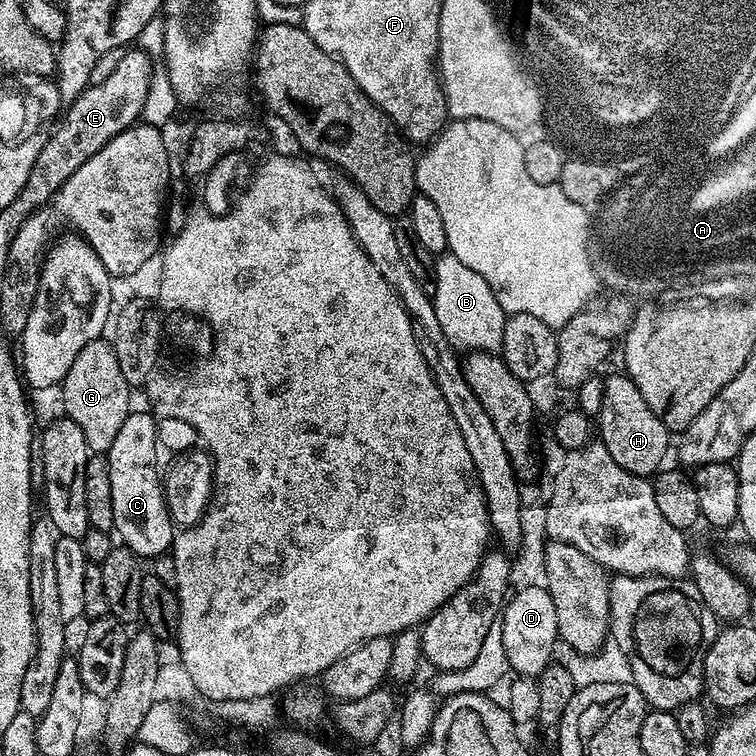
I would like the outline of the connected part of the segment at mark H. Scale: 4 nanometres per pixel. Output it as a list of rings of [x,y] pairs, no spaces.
[[[627,374],[607,377],[604,383],[604,397],[598,415],[598,436],[604,448],[610,450],[610,458],[622,466],[622,470],[630,470],[635,476],[651,477],[665,463],[668,456],[668,436],[670,430],[662,422],[650,406],[646,406],[646,398],[642,398],[642,390],[634,386]]]

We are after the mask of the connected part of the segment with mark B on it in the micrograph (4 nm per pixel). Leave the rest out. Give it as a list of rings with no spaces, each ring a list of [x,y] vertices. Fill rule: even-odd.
[[[449,252],[441,253],[435,259],[433,270],[436,278],[436,288],[432,290],[433,304],[444,335],[471,351],[499,351],[504,345],[508,314],[498,302],[496,292],[489,283],[476,270]]]

